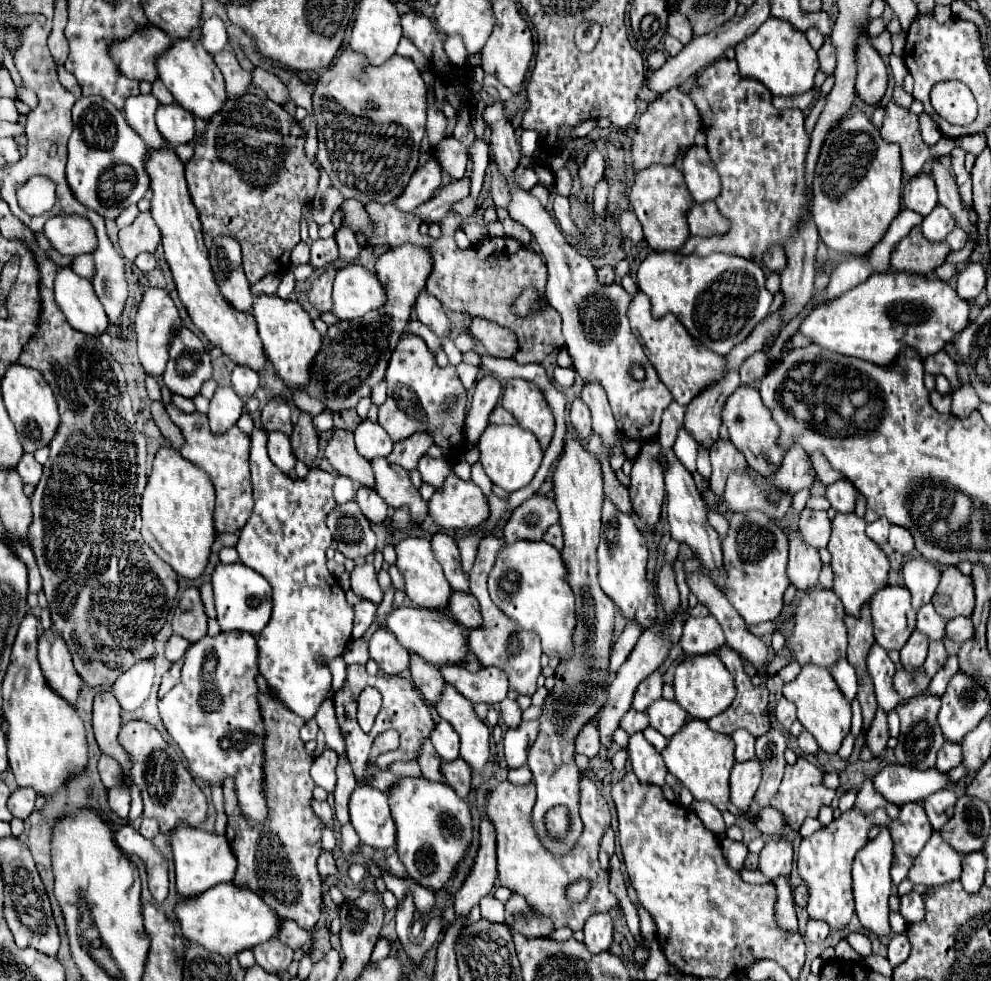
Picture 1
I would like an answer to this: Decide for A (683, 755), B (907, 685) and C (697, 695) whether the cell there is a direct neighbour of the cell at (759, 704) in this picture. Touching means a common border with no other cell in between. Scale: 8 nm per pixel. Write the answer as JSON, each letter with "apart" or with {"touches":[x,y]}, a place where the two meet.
{"A":{"touches":[711,728]},"B":"apart","C":{"touches":[734,684]}}

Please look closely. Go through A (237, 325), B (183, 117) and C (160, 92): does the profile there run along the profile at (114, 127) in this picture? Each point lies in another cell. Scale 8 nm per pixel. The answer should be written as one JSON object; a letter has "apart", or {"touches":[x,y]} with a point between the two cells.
{"A":{"touches":[145,168]},"B":"apart","C":"apart"}

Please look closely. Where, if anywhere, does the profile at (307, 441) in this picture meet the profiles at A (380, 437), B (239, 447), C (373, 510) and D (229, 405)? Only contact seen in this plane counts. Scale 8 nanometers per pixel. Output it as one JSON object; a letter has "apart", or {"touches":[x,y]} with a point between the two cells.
{"A":"apart","B":"apart","C":"apart","D":"apart"}

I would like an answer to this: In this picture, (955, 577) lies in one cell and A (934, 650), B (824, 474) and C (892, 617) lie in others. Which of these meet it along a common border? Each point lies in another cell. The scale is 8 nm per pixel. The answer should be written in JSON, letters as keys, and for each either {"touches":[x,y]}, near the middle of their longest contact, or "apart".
{"A":"apart","B":"apart","C":"apart"}

